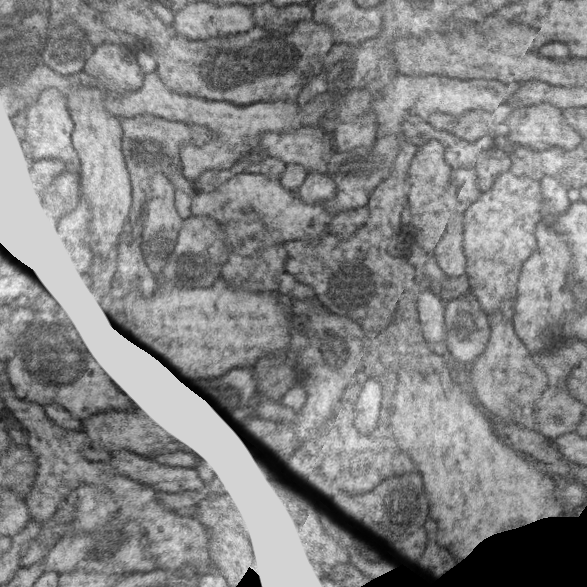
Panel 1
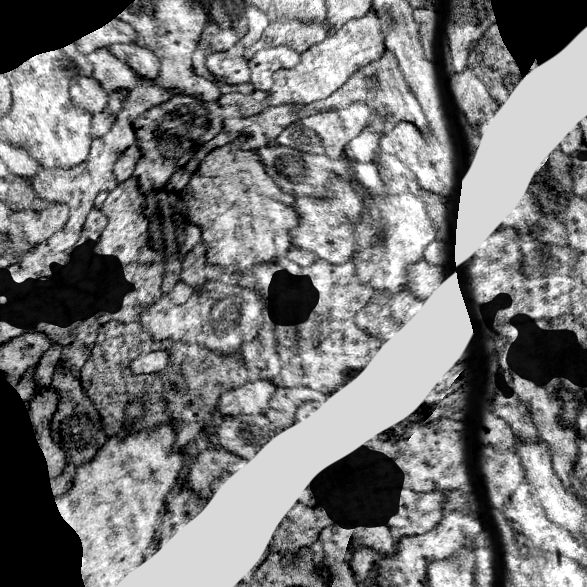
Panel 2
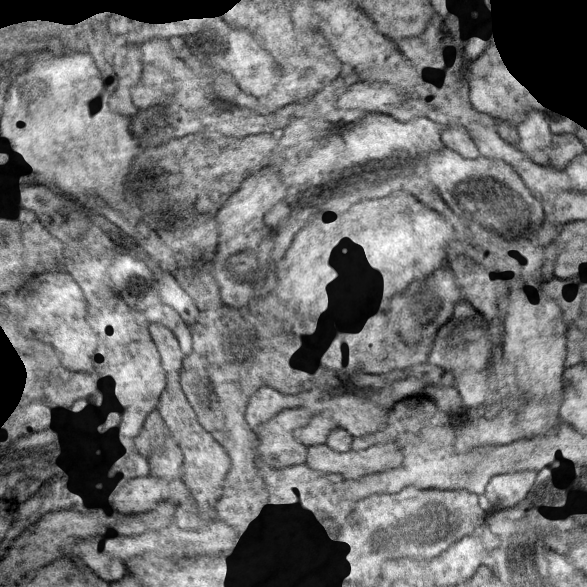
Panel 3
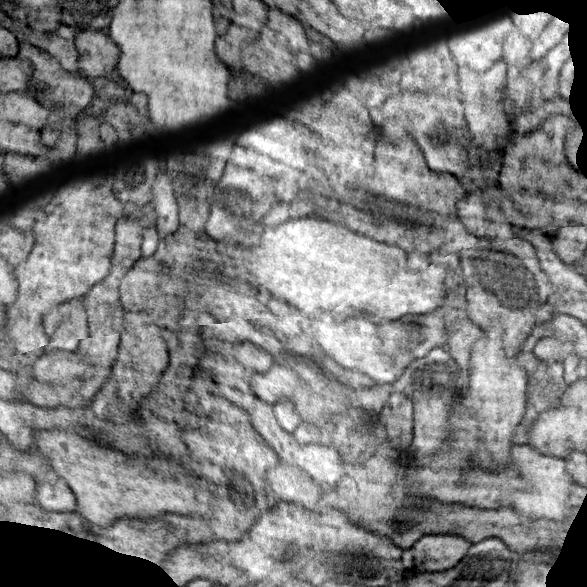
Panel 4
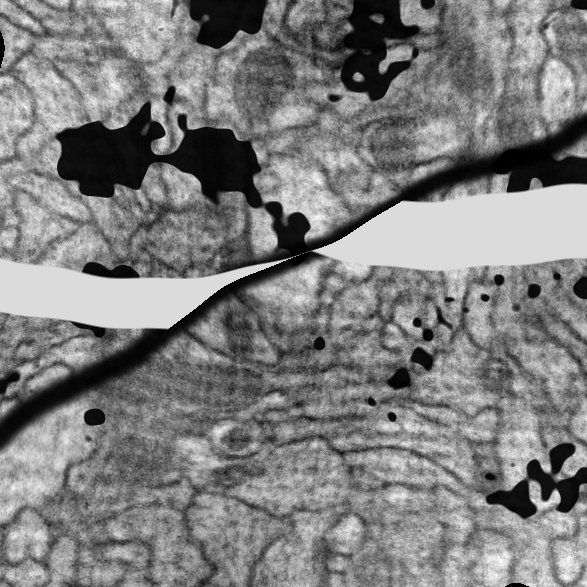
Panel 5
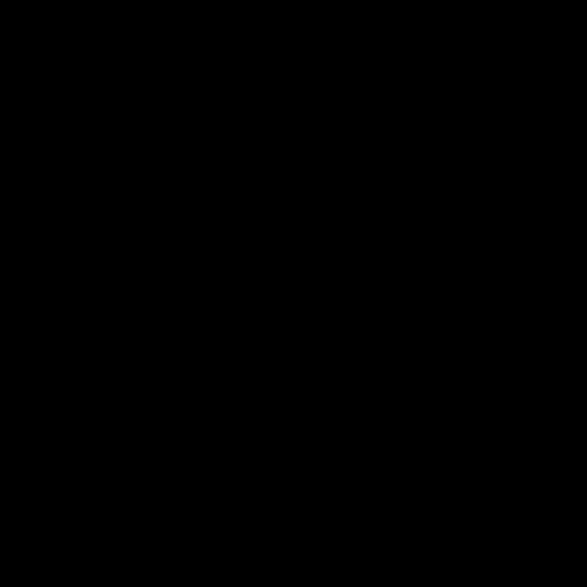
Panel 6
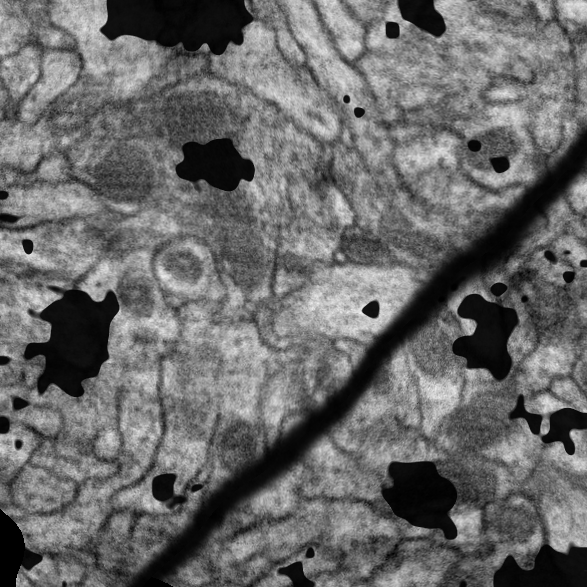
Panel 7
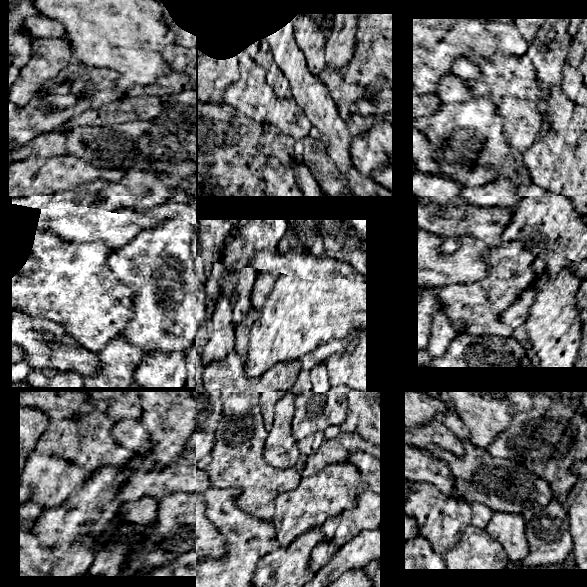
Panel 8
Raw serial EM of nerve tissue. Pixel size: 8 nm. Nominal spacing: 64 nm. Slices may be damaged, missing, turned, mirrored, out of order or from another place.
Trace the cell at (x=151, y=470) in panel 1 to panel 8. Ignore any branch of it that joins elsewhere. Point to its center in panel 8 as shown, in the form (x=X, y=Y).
(x=473, y=149)

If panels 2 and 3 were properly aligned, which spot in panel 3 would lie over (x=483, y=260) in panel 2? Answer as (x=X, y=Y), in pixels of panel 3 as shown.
(x=329, y=489)

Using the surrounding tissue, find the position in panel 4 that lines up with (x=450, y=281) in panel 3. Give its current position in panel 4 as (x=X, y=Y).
(x=437, y=325)

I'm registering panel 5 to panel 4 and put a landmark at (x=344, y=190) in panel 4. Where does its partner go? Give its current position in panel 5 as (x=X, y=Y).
(x=217, y=238)

